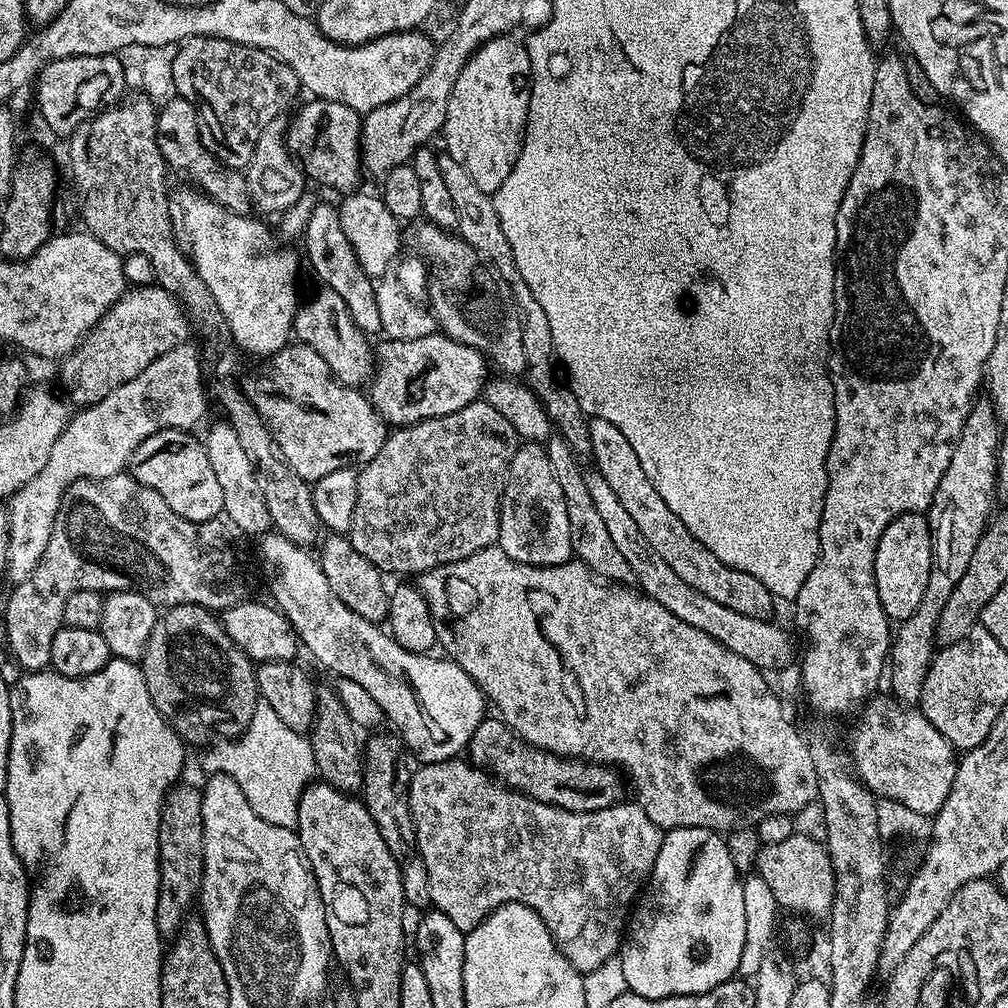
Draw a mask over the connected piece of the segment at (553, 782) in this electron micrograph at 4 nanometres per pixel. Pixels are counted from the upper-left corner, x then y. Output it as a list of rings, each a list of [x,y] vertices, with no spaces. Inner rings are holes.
[[[486,718],[480,723],[470,738],[466,756],[505,788],[513,788],[523,796],[562,810],[593,812],[599,808],[609,808],[623,799],[621,775],[610,766],[583,758],[556,756],[552,752],[535,748],[499,718]]]

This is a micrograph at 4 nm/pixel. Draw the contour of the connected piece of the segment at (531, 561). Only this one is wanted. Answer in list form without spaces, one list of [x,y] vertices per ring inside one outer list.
[[[537,441],[521,443],[508,463],[500,496],[499,538],[496,544],[508,558],[536,567],[564,565],[573,559],[565,495],[554,475],[547,449]]]

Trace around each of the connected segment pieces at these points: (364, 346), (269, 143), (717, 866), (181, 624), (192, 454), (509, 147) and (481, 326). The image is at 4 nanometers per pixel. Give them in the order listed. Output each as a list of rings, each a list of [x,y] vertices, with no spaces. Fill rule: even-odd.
[[[317,287],[309,304],[301,303],[292,320],[295,339],[301,344],[308,344],[328,365],[331,375],[341,384],[359,389],[369,383],[374,371],[374,348],[366,333],[357,326],[348,312],[346,302],[334,294],[332,288]]]
[[[275,116],[261,128],[250,148],[248,160],[248,199],[251,207],[260,212],[273,212],[279,214],[285,212],[290,206],[298,202],[298,198],[306,195],[306,177],[304,169],[293,159],[287,147],[287,132],[289,119],[283,116]]]
[[[674,828],[664,832],[664,840],[658,850],[658,858],[652,867],[652,875],[645,883],[626,924],[626,935],[618,953],[620,972],[624,975],[623,987],[627,991],[638,994],[642,998],[666,998],[667,996],[696,996],[699,992],[708,992],[714,986],[733,979],[740,971],[742,946],[746,946],[746,906],[742,902],[744,889],[741,877],[738,875],[734,862],[730,858],[730,850],[725,837],[719,831],[711,828]]]
[[[203,604],[165,607],[156,617],[156,625],[150,634],[142,661],[146,690],[150,690],[154,706],[165,718],[170,718],[172,728],[189,745],[207,745],[211,732],[216,738],[239,737],[242,730],[248,727],[250,718],[254,718],[254,710],[260,700],[253,661],[232,641],[230,634],[226,634],[221,617],[217,613],[215,616],[212,610]]]
[[[177,428],[150,434],[150,438],[142,441],[138,450],[134,450],[126,468],[135,480],[142,482],[142,486],[158,490],[158,494],[166,498],[166,506],[170,506],[174,514],[201,524],[207,520],[215,520],[223,513],[223,498],[205,445],[194,437],[192,432],[183,432]]]
[[[505,34],[503,36],[495,36],[490,42],[483,44],[479,50],[466,62],[466,66],[462,66],[462,74],[458,74],[458,82],[454,82],[454,90],[450,94],[450,106],[448,113],[444,119],[442,129],[442,137],[444,136],[444,144],[447,155],[454,158],[454,162],[458,162],[458,166],[462,166],[462,170],[466,170],[466,174],[470,174],[470,178],[474,182],[474,186],[478,186],[478,190],[495,194],[498,186],[502,186],[502,182],[506,182],[506,178],[510,175],[510,170],[514,170],[514,166],[518,162],[518,154],[522,150],[522,142],[524,141],[524,123],[528,121],[528,107],[530,106],[530,94],[532,93],[532,63],[530,62],[530,54],[527,47],[523,43],[520,44],[515,40],[515,35]]]
[[[416,222],[409,228],[406,232],[407,247],[412,247],[428,263],[428,272],[432,275],[432,281],[428,284],[428,296],[432,299],[430,311],[436,317],[439,331],[451,340],[457,340],[478,350],[495,371],[496,368],[500,371],[497,373],[508,378],[519,377],[529,367],[530,361],[528,348],[524,345],[526,324],[520,315],[520,308],[516,305],[516,298],[510,286],[500,277],[495,267],[485,263],[480,253],[473,250],[455,231],[439,228],[427,222]]]

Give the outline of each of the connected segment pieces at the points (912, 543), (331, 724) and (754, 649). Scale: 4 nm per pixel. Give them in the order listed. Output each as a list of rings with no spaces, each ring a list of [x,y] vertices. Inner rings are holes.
[[[919,512],[902,514],[894,518],[890,526],[886,526],[878,542],[874,574],[878,586],[878,598],[889,621],[905,620],[910,618],[910,614],[914,614],[914,610],[918,610],[918,602],[922,602],[922,594],[926,590],[926,578],[930,578],[932,569],[933,539],[934,532],[930,527],[929,517]]]
[[[319,685],[316,689],[315,722],[308,734],[317,775],[323,783],[349,794],[359,793],[363,784],[363,749],[357,735],[358,730],[346,708],[342,706],[335,689],[331,685]]]
[[[595,468],[585,471],[586,490],[589,491],[590,500],[594,502],[597,511],[605,523],[609,537],[613,539],[614,546],[621,552],[622,558],[629,563],[632,577],[643,595],[665,606],[666,610],[676,618],[687,622],[695,629],[702,630],[716,641],[720,641],[732,653],[741,654],[752,665],[764,672],[771,672],[776,668],[786,667],[794,658],[794,646],[789,634],[775,621],[747,617],[746,614],[735,613],[726,606],[719,605],[706,594],[699,593],[692,586],[682,581],[674,570],[661,557],[658,552],[646,542],[642,530],[635,525],[634,518],[623,509],[623,505],[615,497],[614,490],[607,485],[606,478]]]

